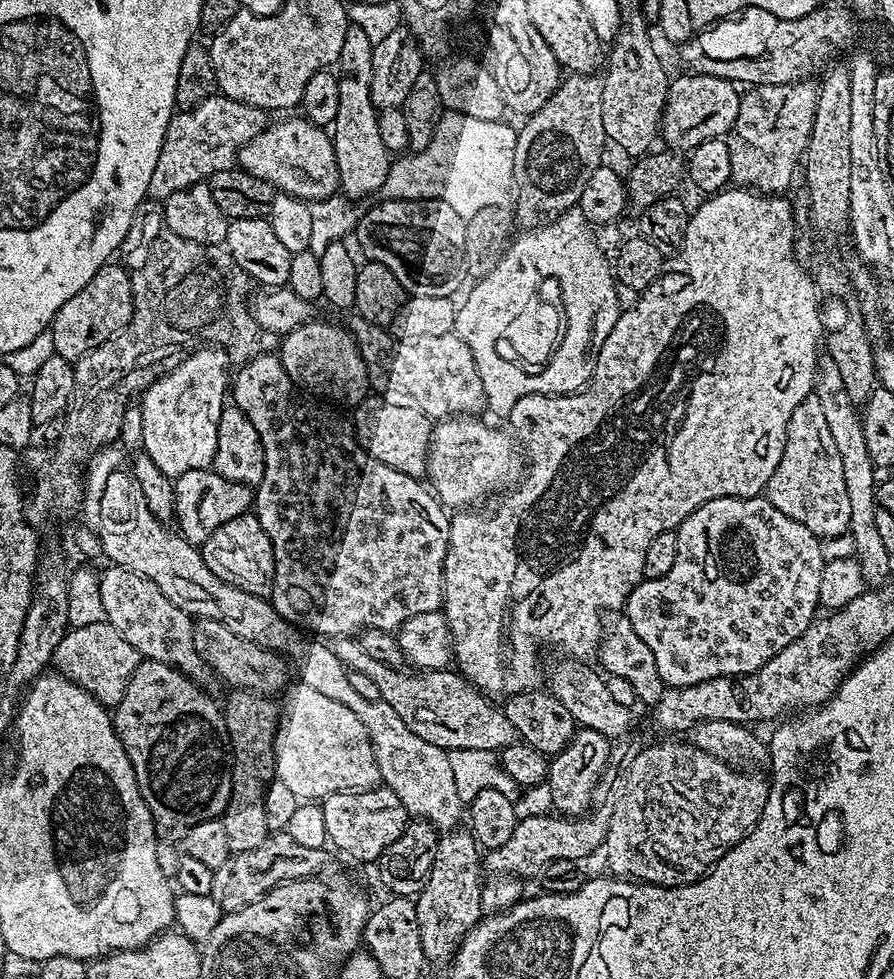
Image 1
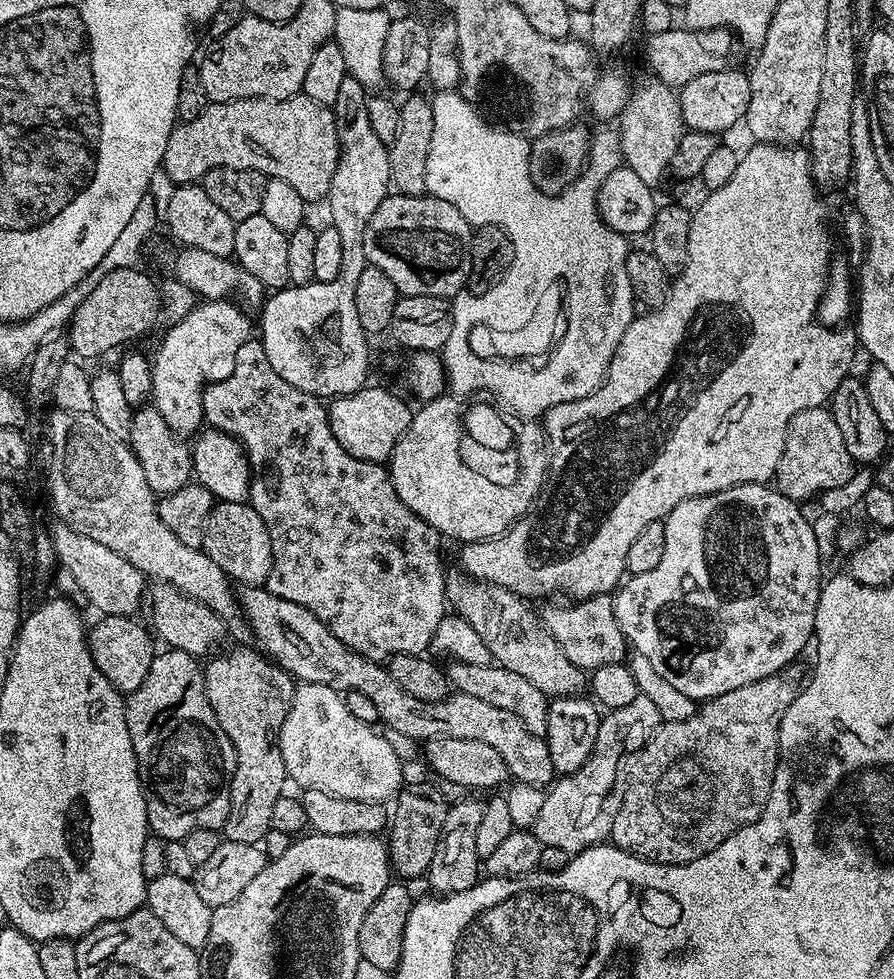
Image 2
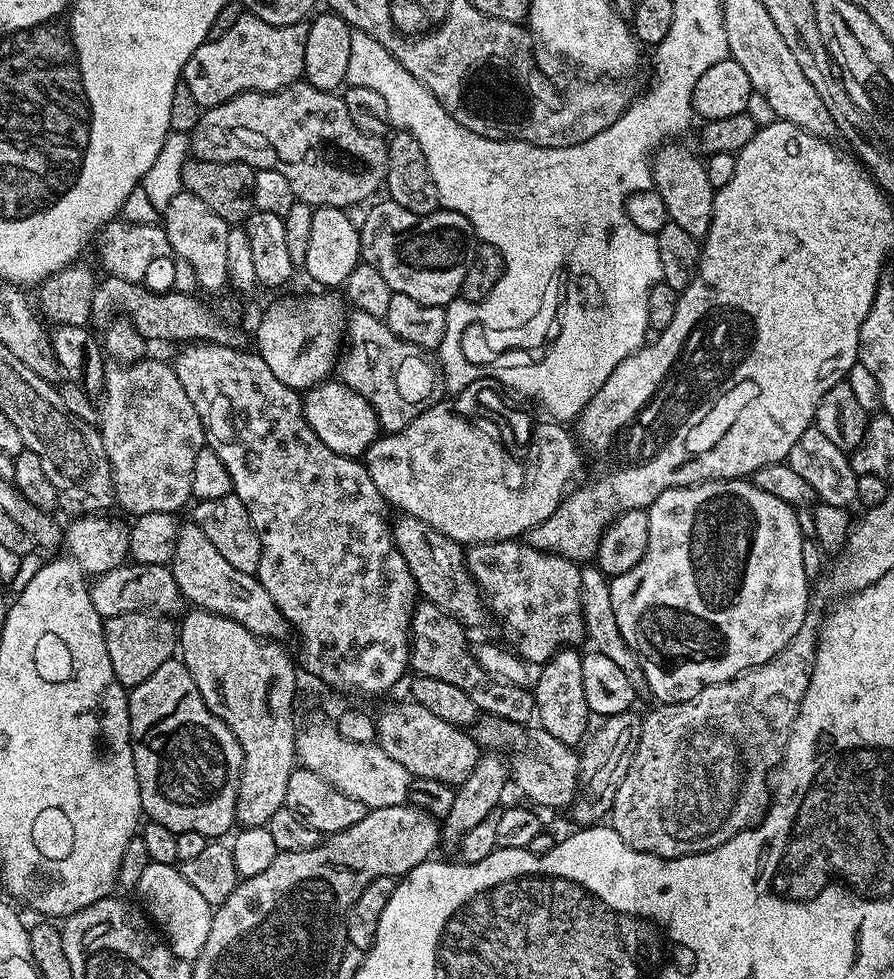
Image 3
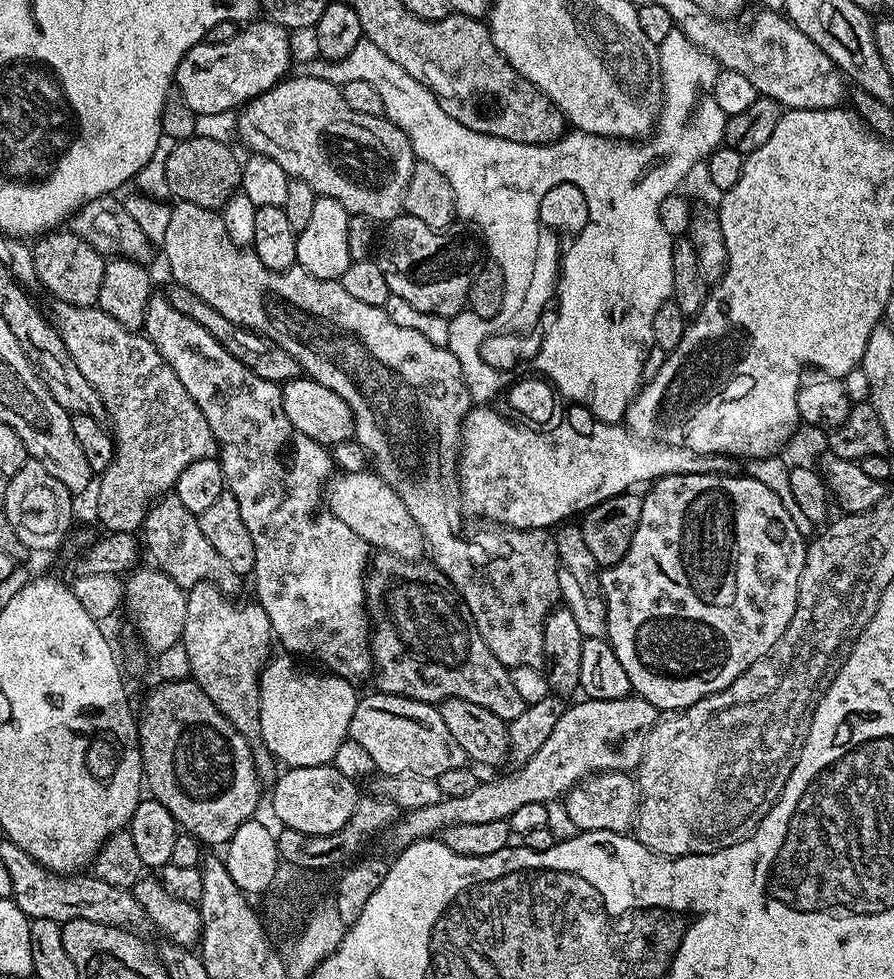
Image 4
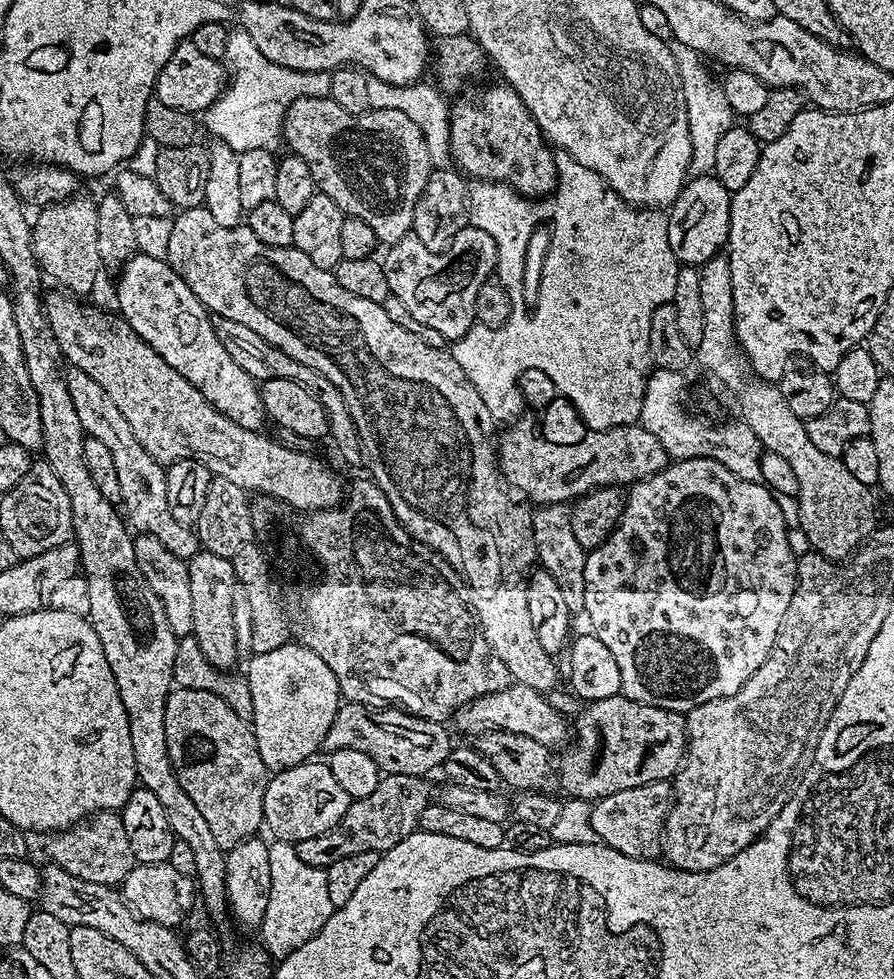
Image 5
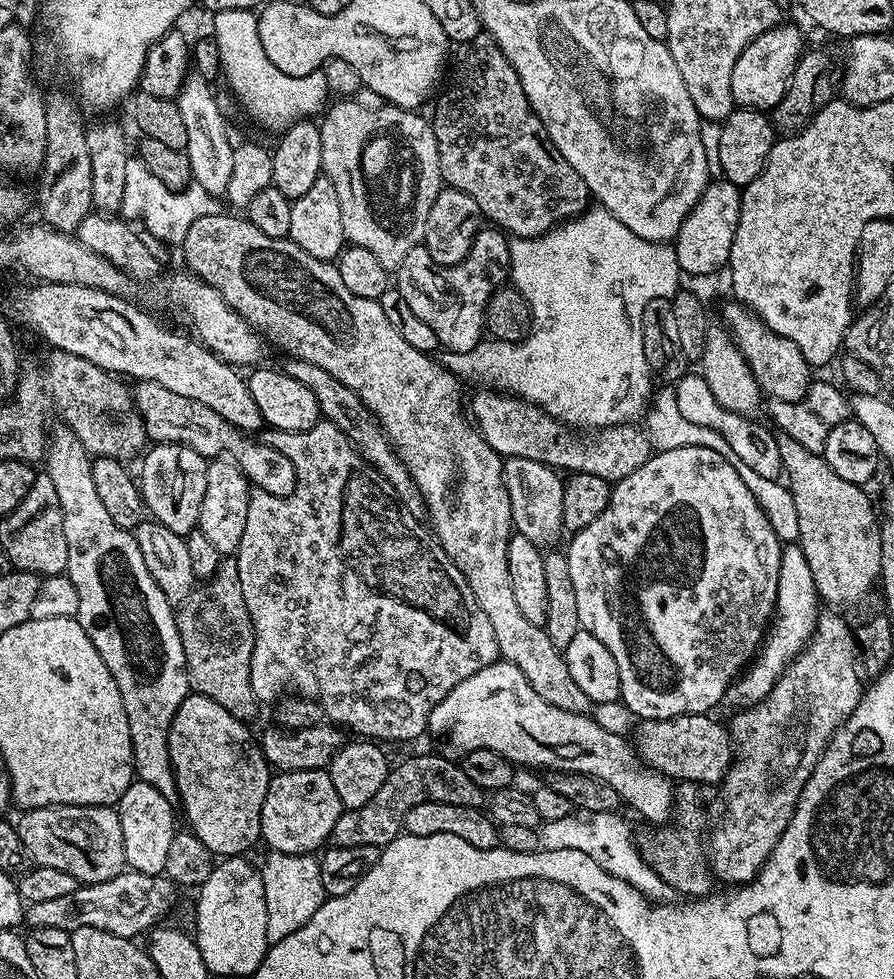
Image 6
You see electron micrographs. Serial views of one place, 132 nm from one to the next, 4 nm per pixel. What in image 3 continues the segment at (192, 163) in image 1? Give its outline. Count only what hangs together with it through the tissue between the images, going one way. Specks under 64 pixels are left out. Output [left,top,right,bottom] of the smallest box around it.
[190,82,388,210]

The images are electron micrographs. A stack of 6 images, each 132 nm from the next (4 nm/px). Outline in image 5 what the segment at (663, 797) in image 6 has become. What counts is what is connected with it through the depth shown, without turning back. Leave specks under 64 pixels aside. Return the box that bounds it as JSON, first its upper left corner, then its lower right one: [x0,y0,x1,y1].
[458,682,570,750]

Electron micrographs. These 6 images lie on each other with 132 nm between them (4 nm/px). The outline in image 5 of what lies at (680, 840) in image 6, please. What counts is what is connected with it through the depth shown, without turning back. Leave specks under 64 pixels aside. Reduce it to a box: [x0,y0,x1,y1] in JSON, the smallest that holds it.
[590,780,674,857]

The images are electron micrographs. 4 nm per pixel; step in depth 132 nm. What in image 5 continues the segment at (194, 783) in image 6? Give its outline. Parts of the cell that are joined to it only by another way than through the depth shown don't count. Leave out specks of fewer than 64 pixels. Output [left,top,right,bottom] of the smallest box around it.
[166,687,270,848]

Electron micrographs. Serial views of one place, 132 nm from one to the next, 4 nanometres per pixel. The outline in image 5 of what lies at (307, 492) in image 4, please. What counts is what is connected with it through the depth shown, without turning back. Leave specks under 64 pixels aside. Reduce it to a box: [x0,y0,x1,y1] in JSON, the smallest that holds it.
[116,254,266,432]

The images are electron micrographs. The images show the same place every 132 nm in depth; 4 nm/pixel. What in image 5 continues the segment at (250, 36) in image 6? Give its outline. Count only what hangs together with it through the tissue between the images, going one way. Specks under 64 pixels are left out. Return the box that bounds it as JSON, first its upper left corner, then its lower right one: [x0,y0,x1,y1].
[202,28,330,153]

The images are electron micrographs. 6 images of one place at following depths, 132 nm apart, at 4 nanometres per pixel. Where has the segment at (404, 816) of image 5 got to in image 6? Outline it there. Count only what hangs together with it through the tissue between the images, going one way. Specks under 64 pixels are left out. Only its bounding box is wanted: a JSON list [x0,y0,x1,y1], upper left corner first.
[330,755,485,849]

